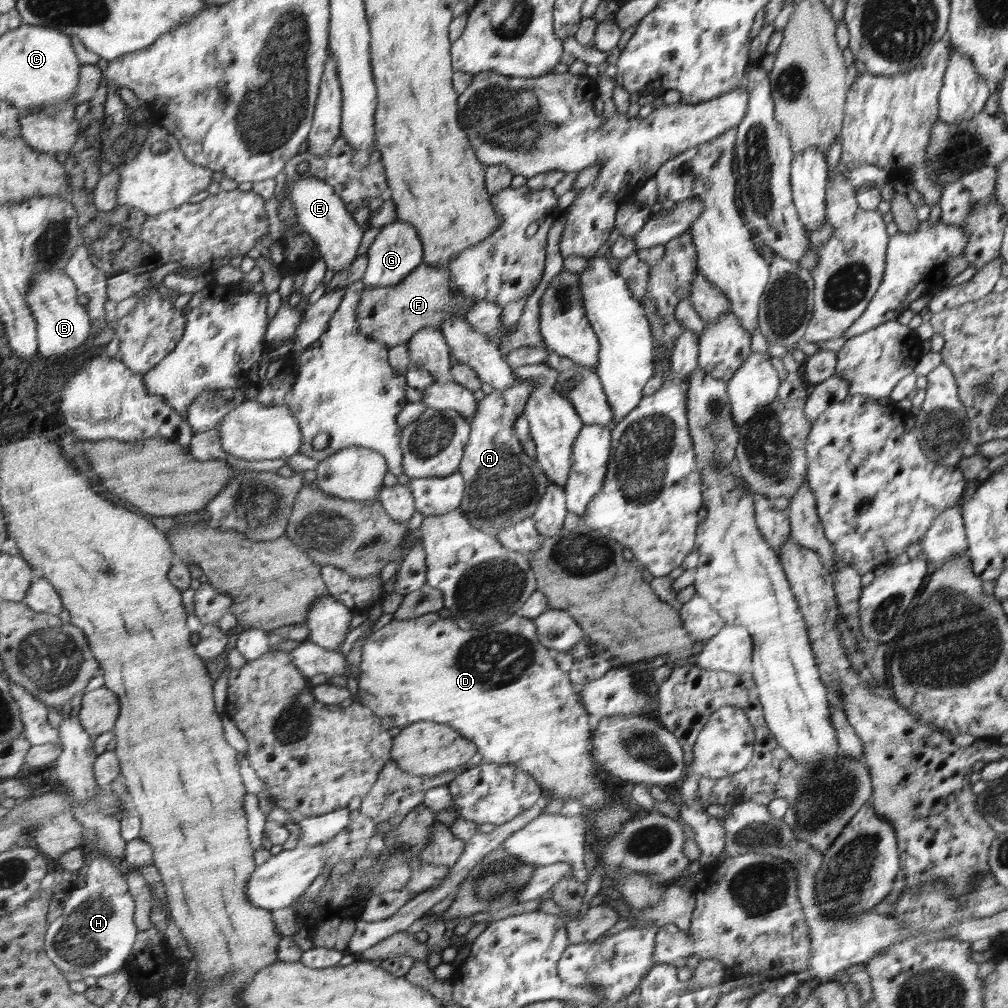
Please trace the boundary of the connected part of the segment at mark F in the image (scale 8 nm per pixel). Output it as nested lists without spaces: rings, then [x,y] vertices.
[[[421,264],[396,286],[366,287],[357,306],[357,327],[354,330],[389,347],[398,346],[424,328],[440,330],[446,318],[454,312],[463,316],[475,301],[474,297],[454,292],[448,270]]]

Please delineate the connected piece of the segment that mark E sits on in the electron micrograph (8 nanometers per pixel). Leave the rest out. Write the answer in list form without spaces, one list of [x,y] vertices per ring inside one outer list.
[[[299,176],[288,196],[293,200],[299,227],[314,239],[327,268],[335,273],[345,271],[357,257],[364,231],[346,210],[344,201],[328,184],[314,177],[308,179]]]

